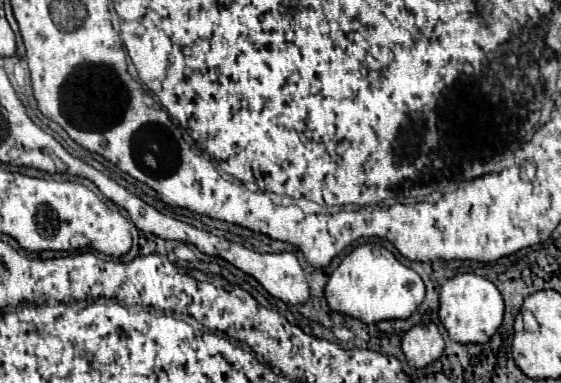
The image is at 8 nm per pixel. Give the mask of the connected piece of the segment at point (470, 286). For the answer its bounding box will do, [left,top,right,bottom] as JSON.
[440,274,504,344]

